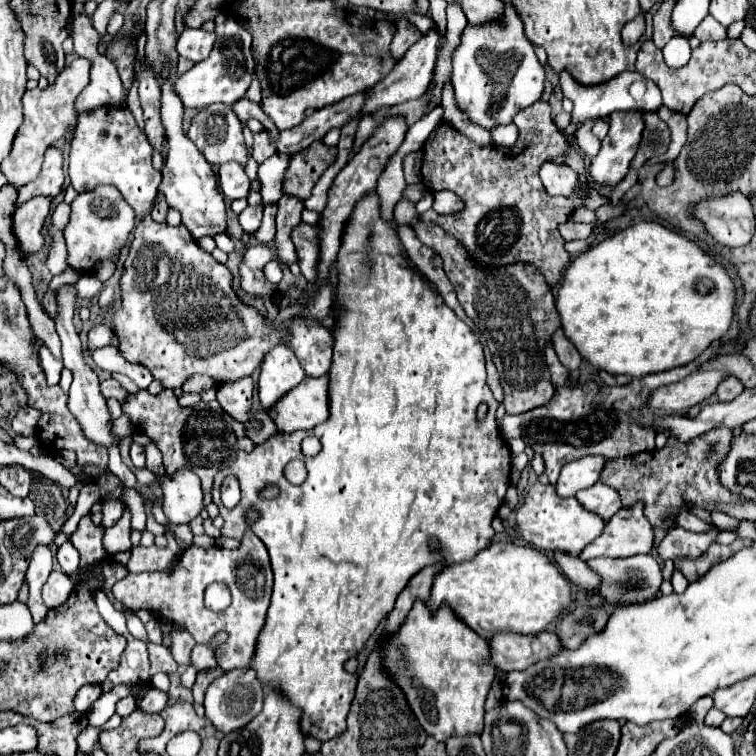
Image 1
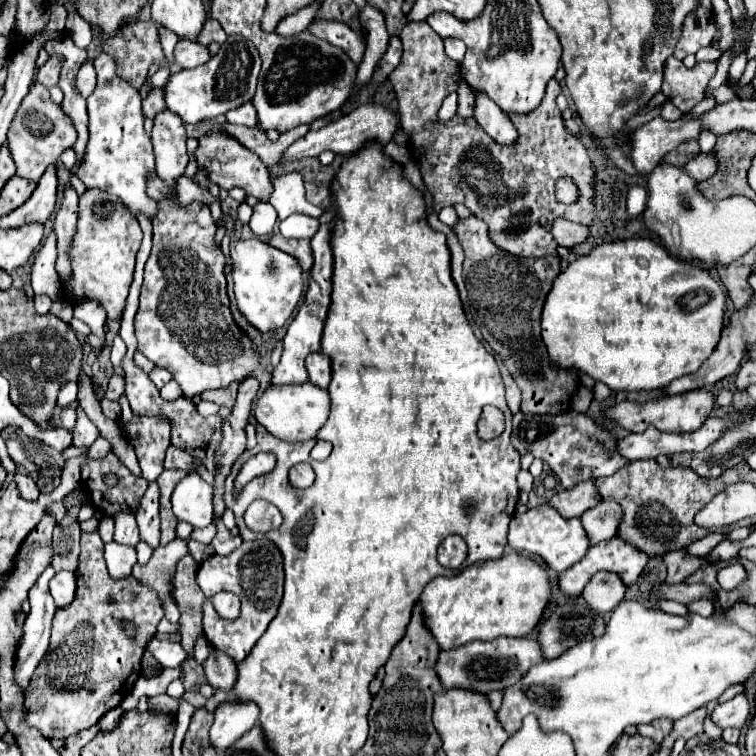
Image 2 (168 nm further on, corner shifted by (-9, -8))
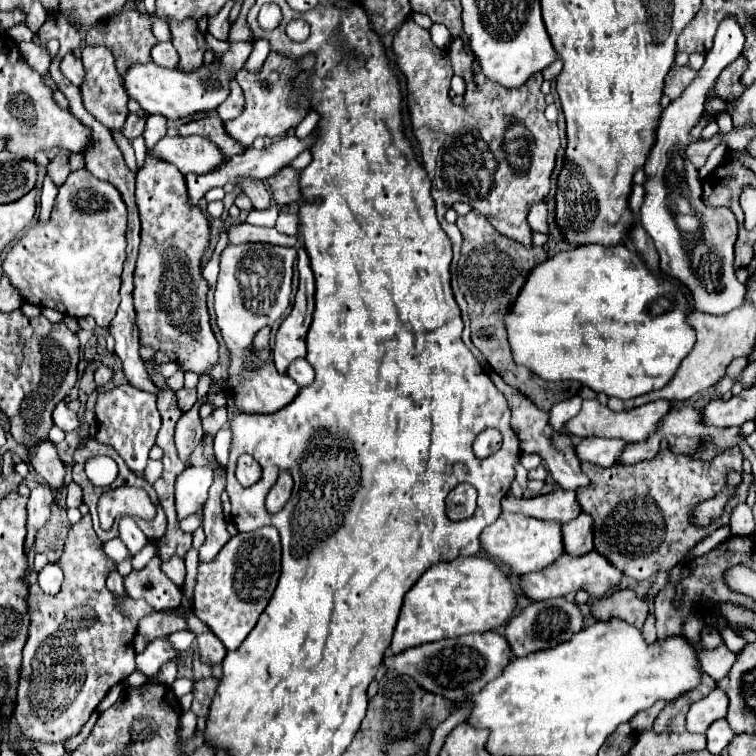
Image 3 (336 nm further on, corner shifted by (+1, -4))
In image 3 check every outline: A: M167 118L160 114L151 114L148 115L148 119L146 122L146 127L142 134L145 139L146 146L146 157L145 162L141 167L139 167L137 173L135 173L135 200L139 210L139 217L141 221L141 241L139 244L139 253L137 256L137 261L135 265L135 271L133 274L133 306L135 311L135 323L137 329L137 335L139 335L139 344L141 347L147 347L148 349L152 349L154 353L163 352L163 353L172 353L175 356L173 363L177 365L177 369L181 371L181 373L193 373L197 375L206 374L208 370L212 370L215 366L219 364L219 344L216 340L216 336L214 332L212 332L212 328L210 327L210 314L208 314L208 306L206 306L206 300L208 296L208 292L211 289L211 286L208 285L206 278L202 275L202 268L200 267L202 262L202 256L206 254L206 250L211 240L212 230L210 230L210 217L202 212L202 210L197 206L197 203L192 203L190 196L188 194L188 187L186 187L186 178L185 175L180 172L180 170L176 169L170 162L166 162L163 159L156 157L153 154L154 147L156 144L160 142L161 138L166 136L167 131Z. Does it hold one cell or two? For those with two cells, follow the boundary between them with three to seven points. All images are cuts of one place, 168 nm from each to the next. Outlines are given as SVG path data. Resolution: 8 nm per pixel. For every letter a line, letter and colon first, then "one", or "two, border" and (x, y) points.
A: one

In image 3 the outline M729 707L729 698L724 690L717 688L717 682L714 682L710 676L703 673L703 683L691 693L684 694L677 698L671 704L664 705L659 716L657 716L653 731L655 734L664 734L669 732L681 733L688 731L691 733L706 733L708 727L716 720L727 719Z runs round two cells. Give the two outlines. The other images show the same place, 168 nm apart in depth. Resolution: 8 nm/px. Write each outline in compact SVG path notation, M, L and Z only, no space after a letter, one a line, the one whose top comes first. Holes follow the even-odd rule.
M703 673L703 683L691 693L684 694L677 698L671 704L664 705L659 716L657 716L653 731L655 734L664 734L669 732L681 733L686 731L686 715L691 704L705 698L709 692L717 688L717 682L714 682L710 676Z
M714 688L705 698L691 704L686 715L686 731L706 733L716 720L727 719L729 698L721 688Z

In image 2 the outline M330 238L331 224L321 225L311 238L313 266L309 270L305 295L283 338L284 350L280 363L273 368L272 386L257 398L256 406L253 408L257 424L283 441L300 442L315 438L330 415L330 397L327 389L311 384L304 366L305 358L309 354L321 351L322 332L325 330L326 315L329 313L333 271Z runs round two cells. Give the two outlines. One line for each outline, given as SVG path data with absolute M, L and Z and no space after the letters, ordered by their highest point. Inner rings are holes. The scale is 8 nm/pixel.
M331 224L321 225L311 238L313 266L309 270L305 295L298 307L296 317L291 320L283 338L284 347L278 366L273 368L272 385L298 385L308 382L308 373L304 366L309 354L321 351L322 332L325 330L326 315L329 313L332 293L333 256L330 246Z
M309 381L304 384L272 385L257 398L253 408L257 424L283 441L300 442L315 438L330 415L330 397L327 389L318 388Z

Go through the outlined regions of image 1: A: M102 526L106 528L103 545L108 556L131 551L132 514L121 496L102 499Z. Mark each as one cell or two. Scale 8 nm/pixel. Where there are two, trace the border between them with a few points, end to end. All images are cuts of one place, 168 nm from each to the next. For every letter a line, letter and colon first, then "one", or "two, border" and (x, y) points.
A: two, border (126, 507), (116, 522), (106, 529)

